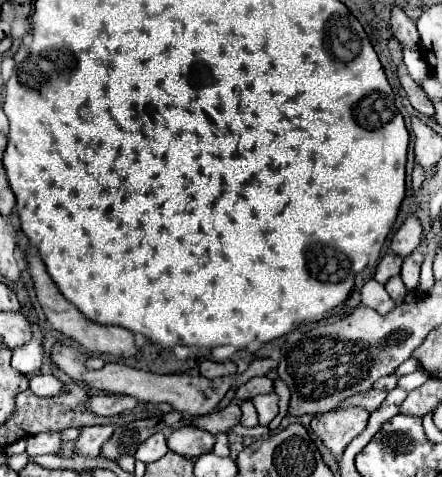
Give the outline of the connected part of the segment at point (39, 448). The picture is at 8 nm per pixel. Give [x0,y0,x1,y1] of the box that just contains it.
[27,431,63,457]

